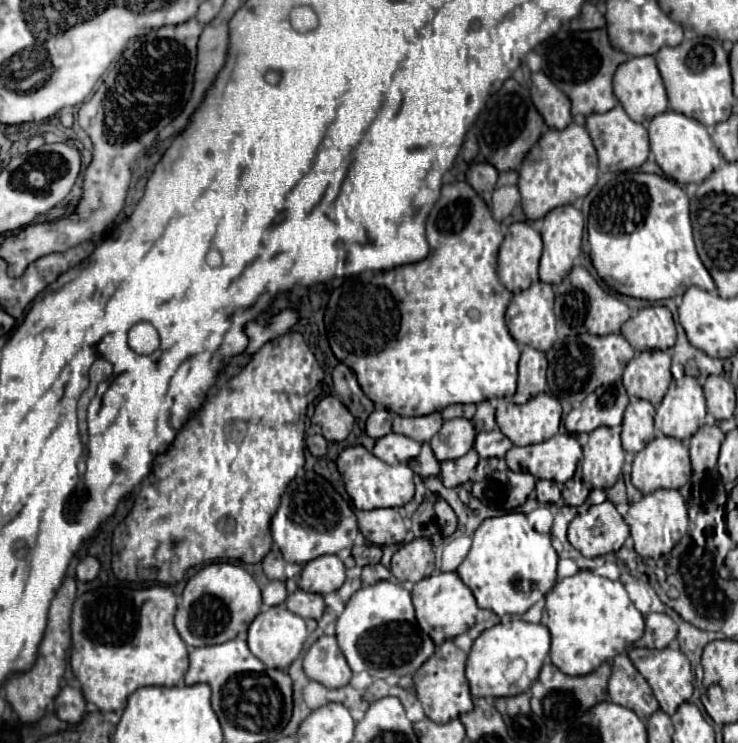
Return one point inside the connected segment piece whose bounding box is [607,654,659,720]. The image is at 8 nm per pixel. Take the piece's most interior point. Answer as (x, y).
(626, 687)

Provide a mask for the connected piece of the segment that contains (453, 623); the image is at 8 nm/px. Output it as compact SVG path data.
M437 572L415 582L411 596L413 596L413 606L417 612L419 626L425 634L433 638L435 644L451 640L457 634L467 632L467 628L475 624L475 614L479 606L475 602L473 592L469 592L469 588L461 582L461 578L455 572Z

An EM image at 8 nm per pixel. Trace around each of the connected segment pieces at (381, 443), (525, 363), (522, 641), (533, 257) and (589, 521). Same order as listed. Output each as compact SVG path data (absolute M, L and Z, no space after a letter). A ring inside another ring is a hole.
M391 432L389 436L383 436L381 440L377 440L373 454L379 460L385 460L387 464L393 464L393 460L401 464L409 464L413 458L419 456L419 450L421 450L421 444L417 440Z
M523 346L521 360L519 360L519 382L517 382L517 392L513 396L513 402L523 404L525 400L543 392L545 372L547 372L545 354L541 350Z
M521 618L499 622L493 628L483 630L471 646L465 668L469 688L475 696L491 694L493 698L499 698L521 694L529 690L531 684L537 680L547 654L549 654L549 630L543 624L531 624Z
M513 222L499 248L499 280L511 292L521 292L537 280L541 258L541 234L529 222Z
M605 500L603 504L589 506L585 512L577 514L569 524L567 538L583 556L595 558L617 552L629 538L629 526L615 506Z

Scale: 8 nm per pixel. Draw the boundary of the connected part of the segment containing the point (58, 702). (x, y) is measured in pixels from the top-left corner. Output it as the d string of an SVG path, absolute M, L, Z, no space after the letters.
M61 688L61 692L55 698L55 714L59 720L77 724L81 722L83 714L85 714L85 698L81 694L81 690L77 688Z

